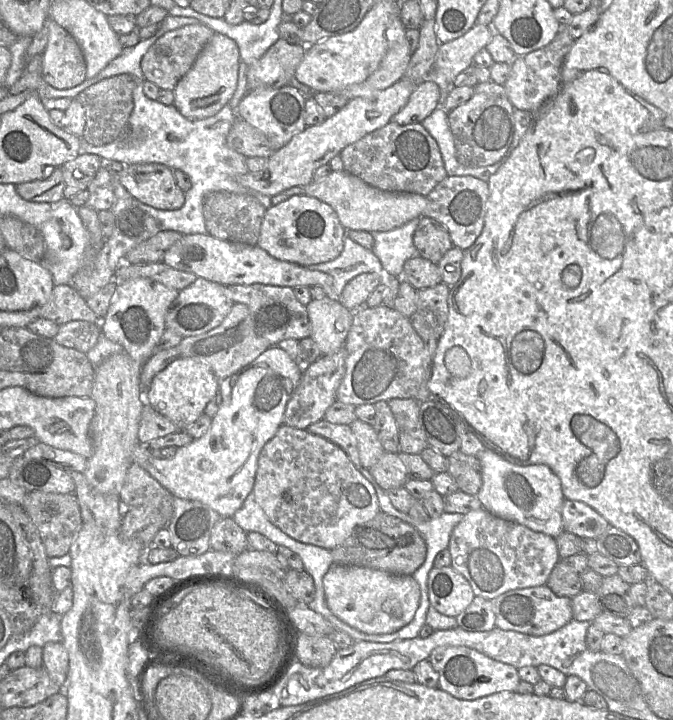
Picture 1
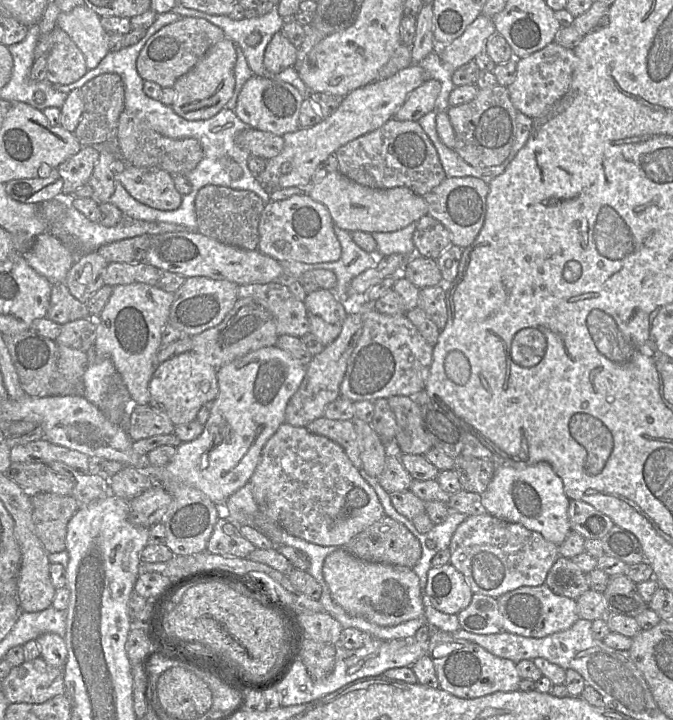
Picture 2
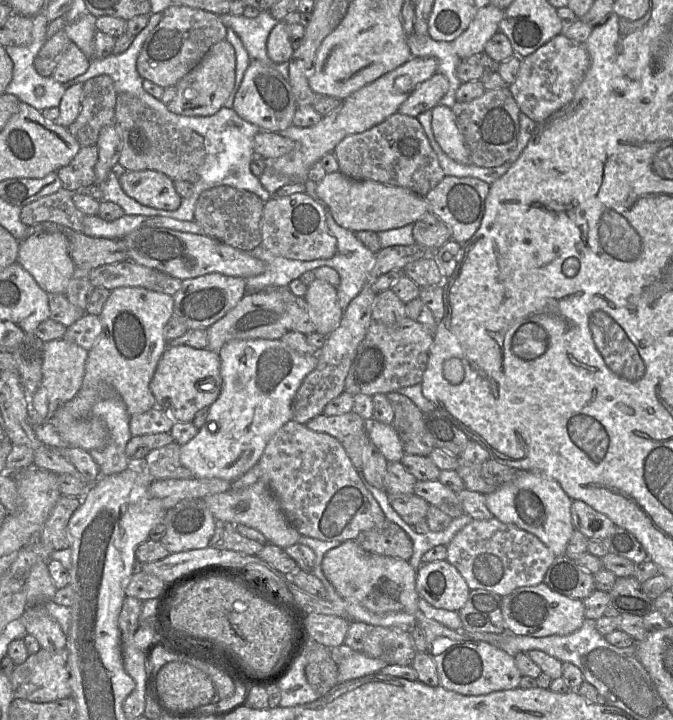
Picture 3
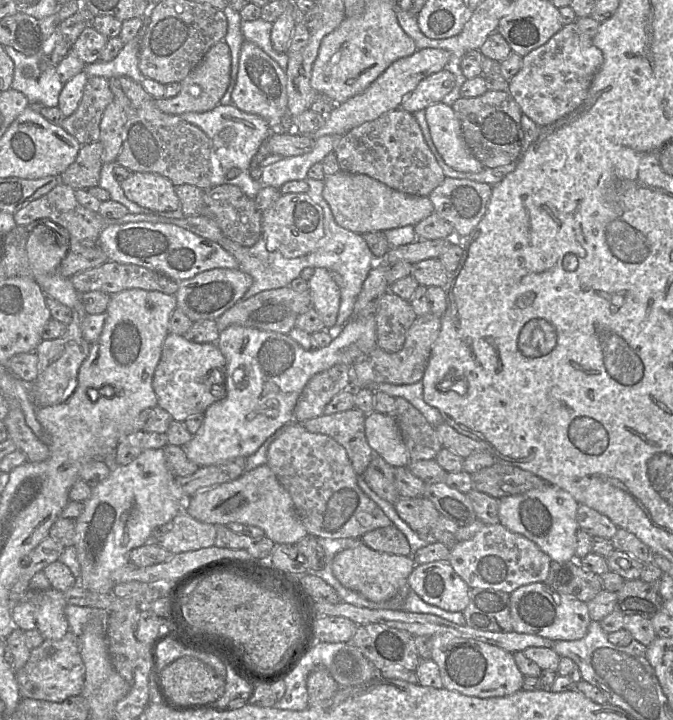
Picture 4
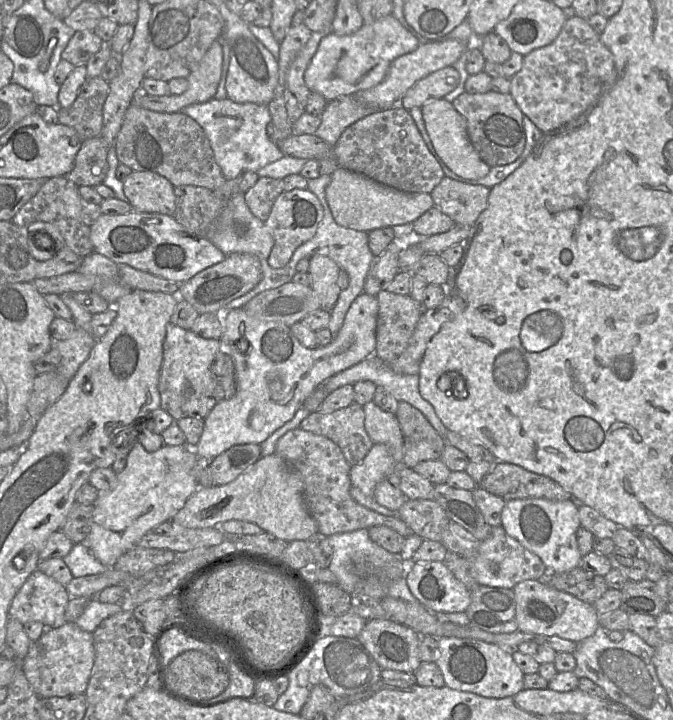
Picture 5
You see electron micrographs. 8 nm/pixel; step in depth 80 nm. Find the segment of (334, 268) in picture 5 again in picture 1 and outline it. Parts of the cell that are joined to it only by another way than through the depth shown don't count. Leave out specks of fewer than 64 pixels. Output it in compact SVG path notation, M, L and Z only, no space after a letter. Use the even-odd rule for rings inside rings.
M328 294L321 299L312 299L306 309L311 323L310 337L322 355L333 354L342 348L352 324L353 312Z

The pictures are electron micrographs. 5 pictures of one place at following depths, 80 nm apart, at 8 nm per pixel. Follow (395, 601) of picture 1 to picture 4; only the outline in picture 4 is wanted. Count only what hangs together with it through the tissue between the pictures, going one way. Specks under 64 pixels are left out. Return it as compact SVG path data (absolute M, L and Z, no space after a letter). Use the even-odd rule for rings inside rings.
M364 543L340 551L331 563L334 576L344 587L360 593L372 602L390 600L402 588L407 587L409 575L415 565L414 559L410 556L378 552Z

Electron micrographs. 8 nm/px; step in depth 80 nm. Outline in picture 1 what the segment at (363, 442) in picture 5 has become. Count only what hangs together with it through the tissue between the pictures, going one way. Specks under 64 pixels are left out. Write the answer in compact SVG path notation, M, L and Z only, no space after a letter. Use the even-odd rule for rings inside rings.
M323 418L320 421L311 424L307 430L310 433L321 436L339 446L348 455L353 465L357 469L360 467L361 462L357 440L350 425L330 423Z

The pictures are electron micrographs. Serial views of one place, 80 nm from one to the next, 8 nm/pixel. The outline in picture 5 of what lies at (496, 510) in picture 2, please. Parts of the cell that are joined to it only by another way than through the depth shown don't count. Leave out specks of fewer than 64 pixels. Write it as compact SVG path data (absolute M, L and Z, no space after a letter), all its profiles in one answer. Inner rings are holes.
M514 499L506 502L502 524L506 533L536 554L549 573L563 573L579 567L582 556L577 543L580 520L578 503L574 499L551 501L547 499Z

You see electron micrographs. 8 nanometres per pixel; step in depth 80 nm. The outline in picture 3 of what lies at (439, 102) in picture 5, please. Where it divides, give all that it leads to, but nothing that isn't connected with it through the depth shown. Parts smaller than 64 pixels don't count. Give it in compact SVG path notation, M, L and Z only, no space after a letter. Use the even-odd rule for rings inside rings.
M438 104L431 111L434 137L443 151L456 162L472 164L452 109Z

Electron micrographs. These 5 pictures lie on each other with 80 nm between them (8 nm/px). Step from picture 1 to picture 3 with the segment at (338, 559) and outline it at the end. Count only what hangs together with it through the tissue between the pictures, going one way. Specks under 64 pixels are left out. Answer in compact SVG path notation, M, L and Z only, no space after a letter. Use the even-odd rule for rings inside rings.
M386 519L381 525L361 532L355 539L365 551L409 561L413 542L397 524Z

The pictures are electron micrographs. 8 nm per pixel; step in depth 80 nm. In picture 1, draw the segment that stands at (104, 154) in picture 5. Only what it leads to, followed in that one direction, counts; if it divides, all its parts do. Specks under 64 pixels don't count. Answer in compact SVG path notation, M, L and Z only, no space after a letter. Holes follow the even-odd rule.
M81 153L61 166L65 181L64 198L71 199L75 194L88 189L98 170L102 159L95 154Z

